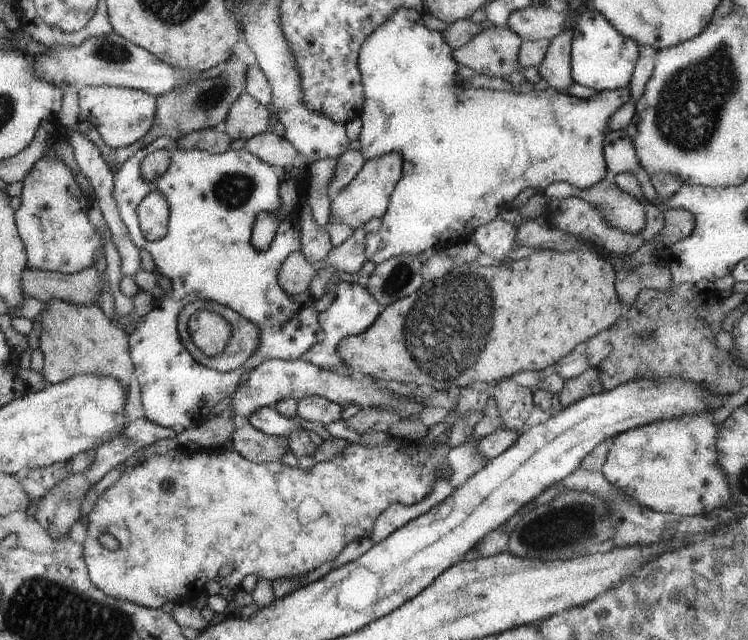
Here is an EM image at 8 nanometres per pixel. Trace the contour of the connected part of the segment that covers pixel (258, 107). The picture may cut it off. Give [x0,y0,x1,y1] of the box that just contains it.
[221,93,273,140]

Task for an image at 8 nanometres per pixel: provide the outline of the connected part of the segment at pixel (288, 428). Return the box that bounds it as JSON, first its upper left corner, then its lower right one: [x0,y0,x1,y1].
[247,407,303,438]

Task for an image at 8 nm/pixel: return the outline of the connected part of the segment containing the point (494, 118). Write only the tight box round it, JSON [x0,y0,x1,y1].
[356,8,630,266]

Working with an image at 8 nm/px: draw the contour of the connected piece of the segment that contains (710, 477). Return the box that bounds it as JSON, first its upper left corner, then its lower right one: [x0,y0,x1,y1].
[601,411,732,516]

